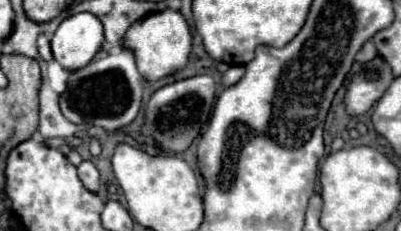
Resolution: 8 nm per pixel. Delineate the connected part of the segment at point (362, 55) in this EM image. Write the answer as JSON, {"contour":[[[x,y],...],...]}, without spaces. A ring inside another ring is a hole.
{"contour":[[[367,41],[363,45],[363,49],[357,53],[357,61],[361,61],[361,63],[369,63],[375,57],[377,57],[377,49],[375,49],[375,45],[371,41]]]}

